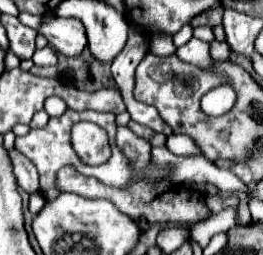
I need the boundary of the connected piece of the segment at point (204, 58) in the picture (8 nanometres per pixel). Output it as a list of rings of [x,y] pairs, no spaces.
[[[194,37],[186,45],[178,47],[176,55],[182,61],[186,61],[190,65],[196,65],[196,67],[202,67],[206,71],[210,71],[214,67],[214,59],[210,57],[210,45],[200,41],[200,39],[194,39]]]

